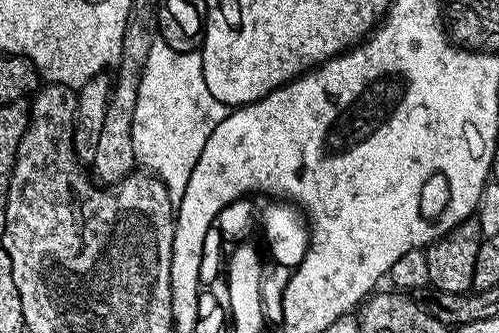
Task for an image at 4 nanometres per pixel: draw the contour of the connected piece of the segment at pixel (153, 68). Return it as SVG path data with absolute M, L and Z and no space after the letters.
M154 43L141 73L133 117L133 149L139 162L148 166L145 168L158 173L172 200L178 201L186 193L190 173L194 173L194 165L198 165L198 157L202 157L210 133L218 129L229 110L206 89L199 50L175 51L168 43Z

